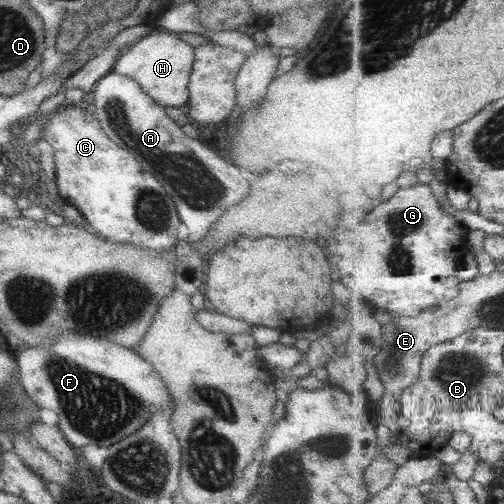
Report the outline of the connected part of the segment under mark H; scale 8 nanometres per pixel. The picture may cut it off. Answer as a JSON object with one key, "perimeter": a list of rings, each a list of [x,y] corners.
{"perimeter":[[[151,29],[143,38],[135,42],[125,54],[118,55],[113,63],[112,71],[132,78],[140,86],[143,94],[147,94],[162,107],[186,106],[188,100],[188,78],[191,74],[194,59],[194,48],[177,38],[176,33],[159,29]]]}

